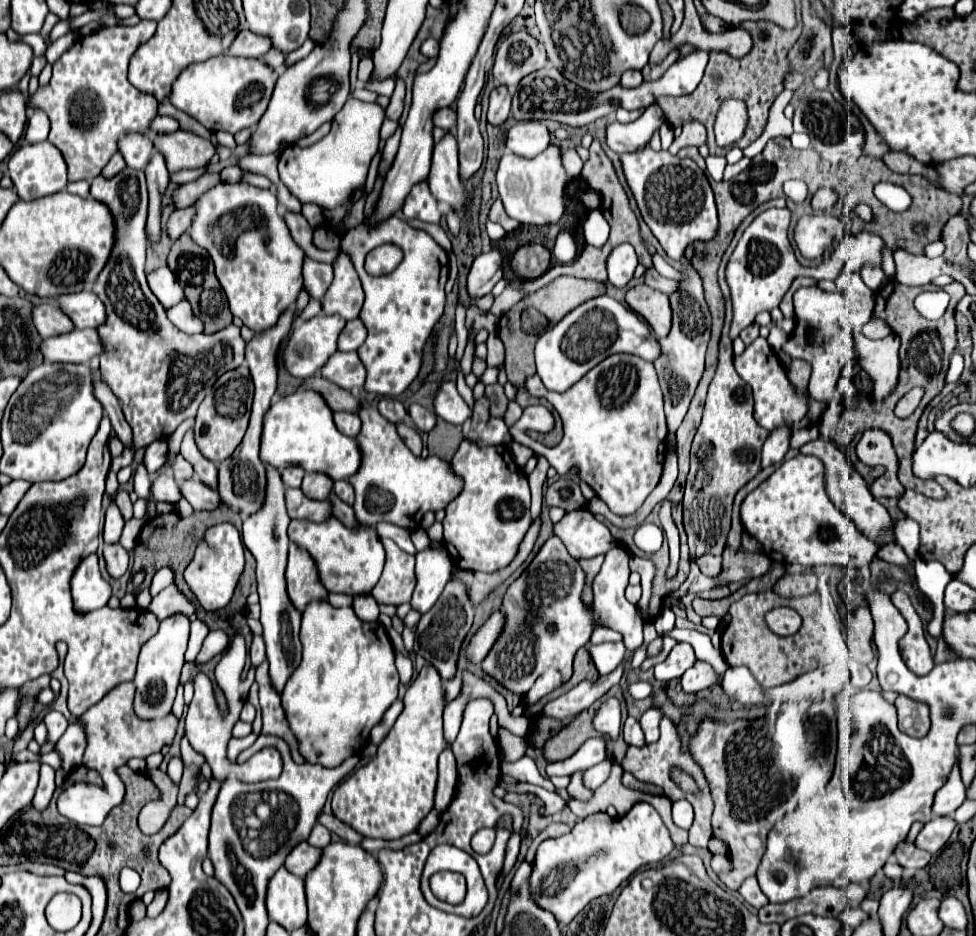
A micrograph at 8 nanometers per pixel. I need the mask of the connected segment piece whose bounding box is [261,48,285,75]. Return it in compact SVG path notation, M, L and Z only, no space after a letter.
M272 48L268 53L261 57L261 61L265 61L265 63L275 69L279 75L285 71L285 67L283 67L285 55L278 49Z

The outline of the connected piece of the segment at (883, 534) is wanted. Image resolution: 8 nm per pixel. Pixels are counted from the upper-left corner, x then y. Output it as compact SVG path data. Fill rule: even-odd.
M815 439L815 441L805 443L799 451L801 451L801 453L807 453L807 455L815 455L815 457L819 457L819 459L823 461L823 465L825 465L825 491L827 491L829 499L831 499L845 515L849 515L849 517L857 523L857 527L859 527L869 539L875 539L875 541L881 545L877 557L883 559L883 561L887 561L887 563L891 563L891 565L897 565L897 567L901 567L905 573L909 573L913 561L905 555L905 551L903 551L899 545L891 543L891 541L893 541L893 535L891 535L891 517L889 517L887 509L885 509L879 501L873 499L873 495L871 495L869 489L867 489L865 479L855 471L855 467L853 467L851 463L847 463L847 459L845 459L845 455L839 451L839 447L837 447L835 443L831 443L831 441Z

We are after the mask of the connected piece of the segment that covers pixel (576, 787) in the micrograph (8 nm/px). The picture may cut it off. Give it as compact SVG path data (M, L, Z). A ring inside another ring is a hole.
M575 773L575 775L571 777L571 783L569 783L567 791L569 791L571 797L583 799L583 801L587 801L587 799L593 795L593 791L589 791L589 789L583 787L583 783L581 783L581 773Z

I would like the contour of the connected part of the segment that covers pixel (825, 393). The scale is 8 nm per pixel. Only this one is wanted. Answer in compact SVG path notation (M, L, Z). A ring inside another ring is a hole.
M819 287L797 289L793 295L795 307L795 331L782 347L783 353L791 359L803 359L811 365L809 395L817 401L831 405L835 401L835 385L841 377L845 363L857 360L854 353L853 332L847 321L847 299L841 293L827 293Z

